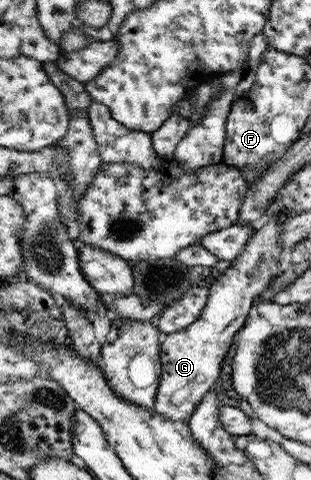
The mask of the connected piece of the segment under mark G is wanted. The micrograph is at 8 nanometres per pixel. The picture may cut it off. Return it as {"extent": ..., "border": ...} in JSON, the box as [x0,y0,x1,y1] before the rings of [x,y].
{"extent":[152,214,290,422],"border":[[[274,214],[267,224],[255,230],[242,254],[208,289],[209,300],[198,320],[177,333],[167,334],[168,338],[160,348],[161,382],[152,408],[156,414],[174,422],[192,417],[197,405],[201,404],[202,396],[219,382],[222,362],[248,318],[254,294],[260,296],[260,292],[272,284],[272,268],[279,264],[278,254],[280,249],[284,249],[278,244],[278,235],[283,232],[288,219],[290,216]]]}

